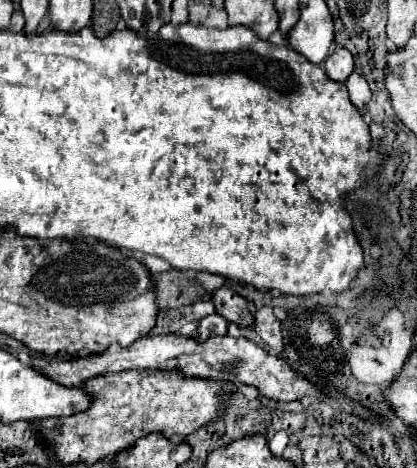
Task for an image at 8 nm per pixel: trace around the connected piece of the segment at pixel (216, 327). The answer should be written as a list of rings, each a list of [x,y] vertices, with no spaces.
[[[218,313],[214,315],[208,315],[200,321],[200,327],[198,327],[198,337],[204,341],[208,339],[210,335],[226,335],[226,327],[228,327],[228,321],[224,321],[224,317],[220,317]]]

